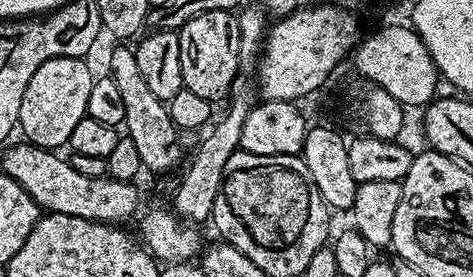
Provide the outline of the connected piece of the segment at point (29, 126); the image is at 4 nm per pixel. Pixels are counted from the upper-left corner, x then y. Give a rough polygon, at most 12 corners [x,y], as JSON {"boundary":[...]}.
{"boundary":[[82,58],[32,74],[17,122],[29,143],[69,145],[96,79]]}

